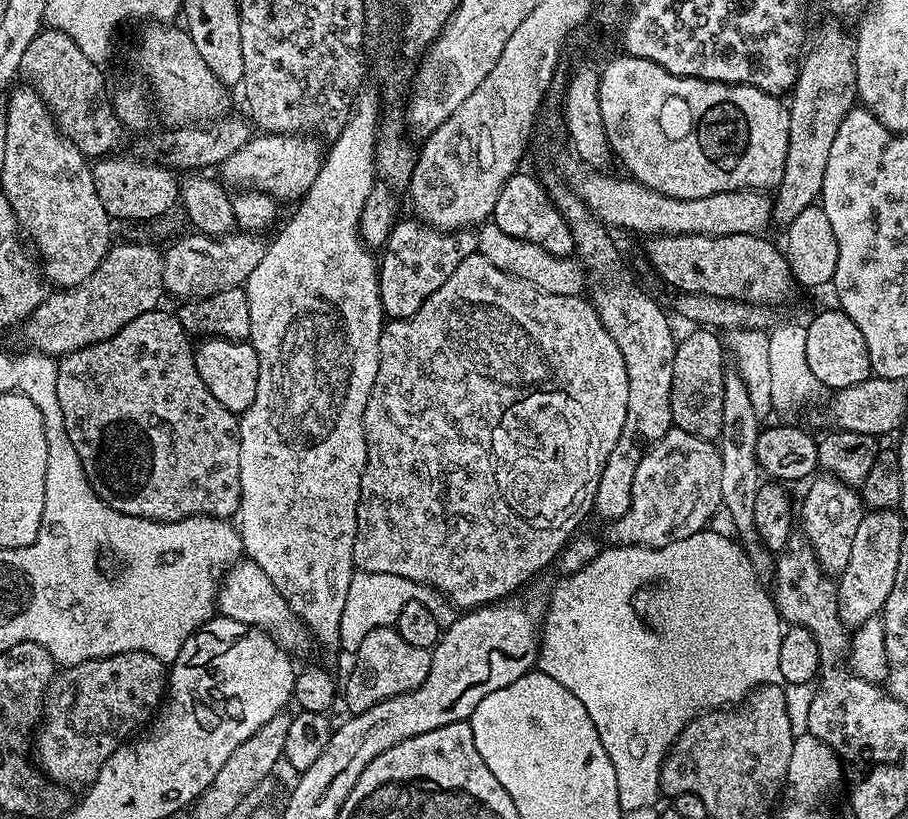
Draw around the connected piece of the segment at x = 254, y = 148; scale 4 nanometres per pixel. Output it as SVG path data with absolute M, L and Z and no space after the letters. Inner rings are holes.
M283 132L253 135L246 142L246 146L242 146L224 160L222 171L228 176L236 176L240 186L265 192L277 201L295 201L310 190L320 172L322 148L320 150L319 144L310 137L308 134Z

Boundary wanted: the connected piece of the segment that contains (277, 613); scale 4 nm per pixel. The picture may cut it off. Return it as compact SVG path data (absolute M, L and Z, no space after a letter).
M241 558L225 571L217 589L215 611L223 619L236 620L241 626L263 628L281 648L289 654L297 654L310 644L310 633L297 616L296 611L289 606L286 598L266 578L262 566L252 560Z

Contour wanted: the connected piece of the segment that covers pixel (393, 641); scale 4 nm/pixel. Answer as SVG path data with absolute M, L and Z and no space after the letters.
M395 627L375 628L362 638L362 646L354 654L356 665L348 676L348 681L342 684L342 704L349 709L351 715L357 716L370 706L378 706L386 698L394 698L403 692L412 692L430 674L432 653L422 646L410 646L402 634L398 634Z

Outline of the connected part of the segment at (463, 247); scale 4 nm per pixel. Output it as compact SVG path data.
M416 218L410 220L397 219L392 225L387 240L382 245L384 257L378 260L380 277L380 301L384 307L384 315L388 318L412 316L446 278L454 272L460 263L473 255L478 248L478 240L474 235L452 235L437 231Z

